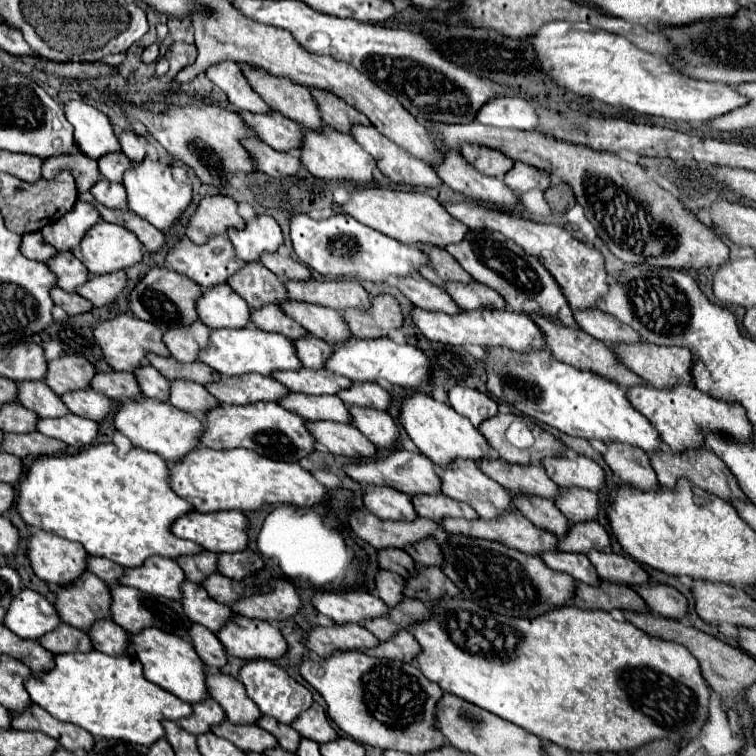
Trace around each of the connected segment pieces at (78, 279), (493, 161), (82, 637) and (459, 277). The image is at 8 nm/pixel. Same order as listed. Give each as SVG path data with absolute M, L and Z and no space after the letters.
M57 253L49 263L49 269L57 275L57 285L67 293L77 293L79 285L89 281L87 267L73 253Z
M463 145L461 155L479 173L489 175L489 177L499 177L499 175L505 175L509 169L513 169L513 159L509 159L501 151L495 151L495 149L489 149L489 147Z
M61 623L53 633L43 635L43 639L39 639L39 643L49 649L55 655L63 655L63 653L77 653L77 649L81 653L89 653L93 651L93 643L87 631L75 629L67 623Z
M419 245L419 249L429 251L429 265L425 269L419 269L419 273L431 281L433 285L443 285L447 281L455 281L455 283L473 283L473 277L455 261L455 257L451 257L447 251L439 249L439 247L423 247Z

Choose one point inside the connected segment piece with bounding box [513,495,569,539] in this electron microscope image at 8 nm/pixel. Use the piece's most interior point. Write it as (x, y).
(543, 513)

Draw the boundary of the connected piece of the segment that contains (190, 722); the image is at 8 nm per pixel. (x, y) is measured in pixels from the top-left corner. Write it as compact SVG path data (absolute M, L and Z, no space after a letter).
M207 699L203 703L195 703L193 715L187 719L181 719L179 725L193 735L201 735L201 733L211 731L211 727L215 727L223 721L225 721L225 715L223 715L221 705L215 699Z

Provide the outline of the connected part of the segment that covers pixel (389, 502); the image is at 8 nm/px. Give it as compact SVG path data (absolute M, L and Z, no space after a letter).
M365 487L365 507L383 521L415 521L417 513L411 499L389 487Z

